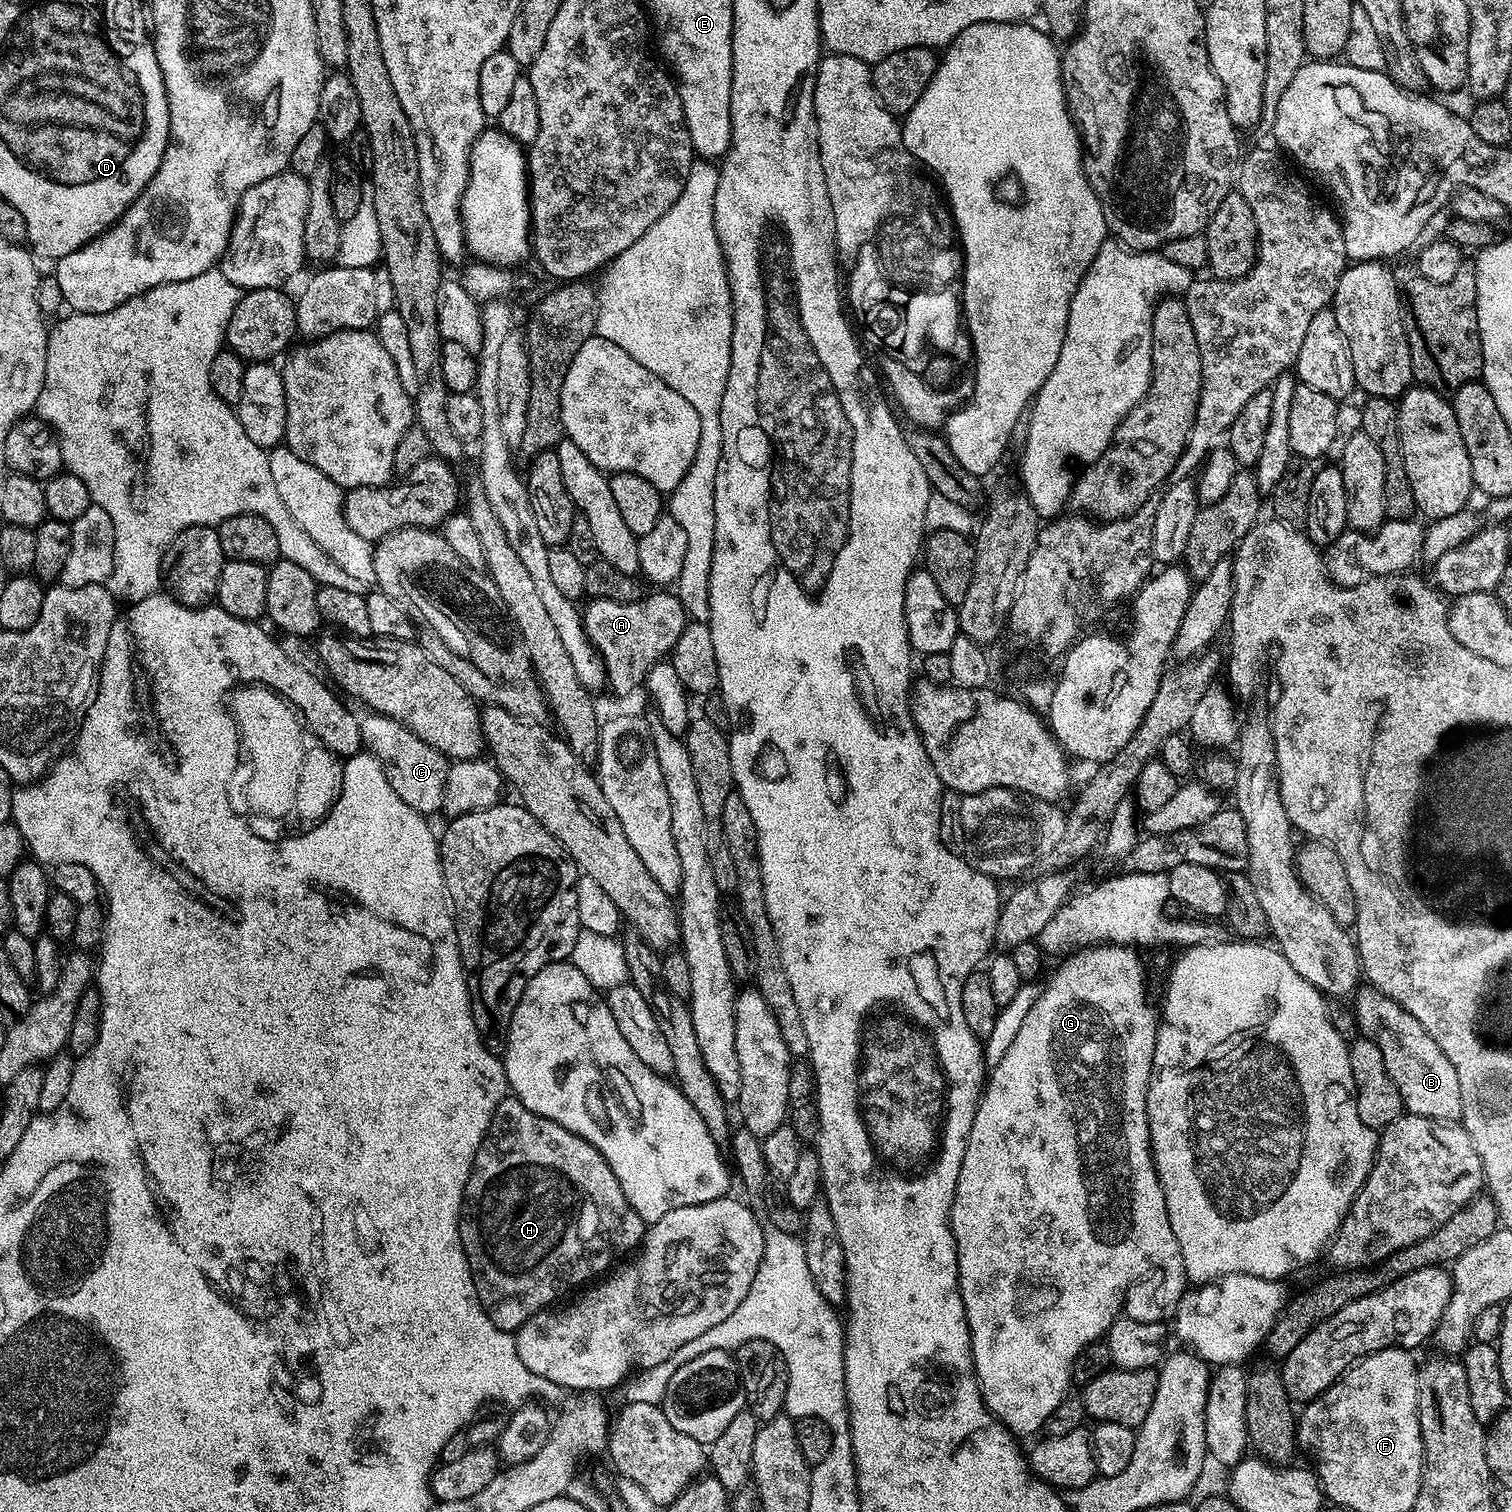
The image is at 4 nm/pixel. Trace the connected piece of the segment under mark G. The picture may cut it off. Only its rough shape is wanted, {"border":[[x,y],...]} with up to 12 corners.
{"border":[[1135,947],[1043,985],[948,1227],[988,1411],[1035,1437],[1184,1263]]}

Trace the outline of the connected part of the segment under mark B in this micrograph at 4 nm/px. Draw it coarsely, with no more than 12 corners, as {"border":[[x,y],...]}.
{"border":[[1357,987],[1359,1035],[1382,1050],[1405,1113],[1460,1120],[1450,1058],[1398,1002]]}

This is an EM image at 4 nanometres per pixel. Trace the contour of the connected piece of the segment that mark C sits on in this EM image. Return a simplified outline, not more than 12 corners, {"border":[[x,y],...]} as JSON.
{"border":[[393,716],[360,720],[394,794],[443,809],[449,757]]}

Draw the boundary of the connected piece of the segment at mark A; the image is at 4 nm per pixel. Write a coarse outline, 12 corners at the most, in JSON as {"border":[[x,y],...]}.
{"border":[[675,591],[589,599],[607,687],[630,695],[690,622]]}

